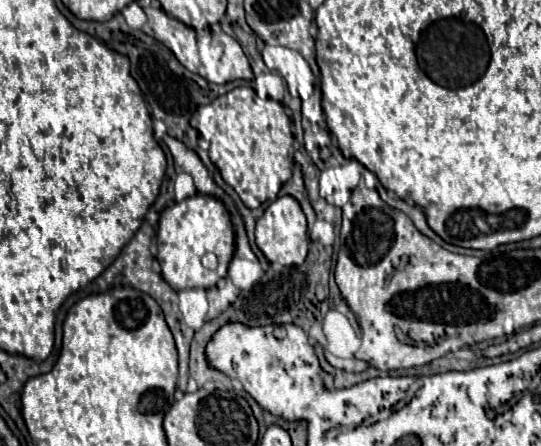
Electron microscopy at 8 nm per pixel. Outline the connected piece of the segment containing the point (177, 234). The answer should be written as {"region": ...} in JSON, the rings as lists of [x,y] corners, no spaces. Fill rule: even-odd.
{"region":[[[196,194],[182,202],[174,202],[161,212],[156,242],[158,248],[156,260],[162,266],[162,276],[174,290],[212,288],[220,278],[226,276],[228,254],[230,258],[234,254],[234,228],[220,200]],[[214,262],[218,265],[216,270],[212,270]]]}

